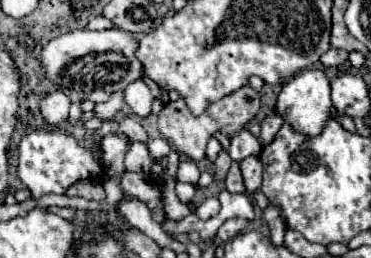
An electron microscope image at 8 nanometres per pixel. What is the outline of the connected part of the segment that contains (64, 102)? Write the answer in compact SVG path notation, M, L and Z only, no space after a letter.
M55 90L41 98L41 116L51 128L55 128L67 120L69 106L71 106L71 100L61 90Z

